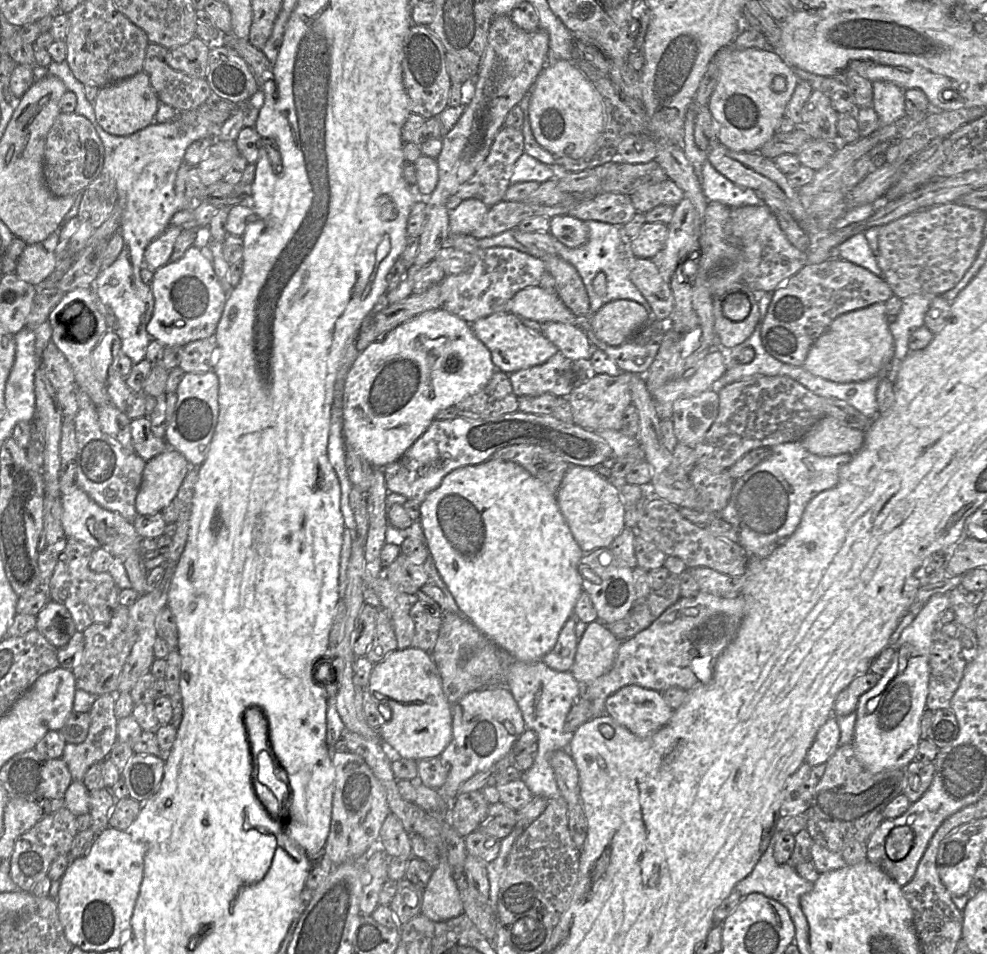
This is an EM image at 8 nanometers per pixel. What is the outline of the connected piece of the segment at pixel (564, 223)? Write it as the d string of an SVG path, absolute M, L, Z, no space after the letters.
M569 215L552 217L549 233L568 248L577 248L585 244L589 237L586 223Z

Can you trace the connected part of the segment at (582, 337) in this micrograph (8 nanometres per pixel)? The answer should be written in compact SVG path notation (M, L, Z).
M544 322L541 324L543 334L566 358L590 360L595 347L589 340L586 331L579 325L562 322Z

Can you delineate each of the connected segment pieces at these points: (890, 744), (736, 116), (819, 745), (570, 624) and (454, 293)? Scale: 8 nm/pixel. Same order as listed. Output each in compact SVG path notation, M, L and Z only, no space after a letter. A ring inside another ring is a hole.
M948 594L933 595L929 598L912 623L902 631L897 643L892 646L895 652L889 669L880 677L875 687L859 698L853 745L859 762L872 773L889 769L906 769L915 760L921 741L920 723L926 710L929 681L932 676L930 668L932 634L938 629L940 614L947 608L949 608Z
M728 45L716 53L713 61L718 67L719 76L708 107L713 119L720 125L718 140L735 152L758 152L776 133L799 78L793 67L772 49L740 50ZM776 76L786 79L786 88L781 92L772 87Z
M832 715L819 728L813 743L807 751L805 762L812 767L826 762L840 746L840 727L835 715Z
M571 614L561 629L555 646L541 659L554 670L570 671L574 663L579 642L576 636L575 622L576 617Z
M510 247L479 248L472 255L472 267L460 274L446 275L440 285L441 308L468 323L505 311L507 302L520 290L539 286L546 270L544 262Z

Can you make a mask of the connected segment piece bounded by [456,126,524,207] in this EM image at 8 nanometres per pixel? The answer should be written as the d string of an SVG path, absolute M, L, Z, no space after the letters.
M503 126L497 133L488 156L480 164L475 173L463 183L457 191L457 195L466 200L474 198L480 200L488 207L494 206L503 200L509 187L510 178L513 174L514 166L519 157L524 152L524 137L519 128Z

